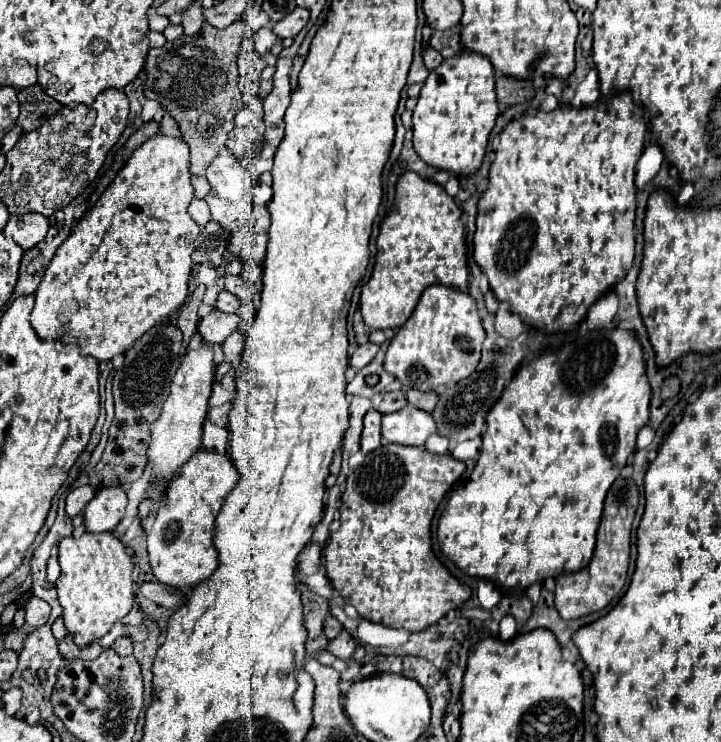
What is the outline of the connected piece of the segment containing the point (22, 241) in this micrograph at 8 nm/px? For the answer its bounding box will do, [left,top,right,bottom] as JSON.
[3,215,49,251]

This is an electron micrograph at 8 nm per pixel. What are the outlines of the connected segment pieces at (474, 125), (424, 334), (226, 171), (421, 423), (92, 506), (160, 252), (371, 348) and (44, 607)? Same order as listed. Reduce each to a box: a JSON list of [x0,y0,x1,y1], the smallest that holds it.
[[413,51,499,177],[385,285,485,391],[205,149,251,193],[381,405,437,447],[83,487,127,533],[31,135,199,363],[349,343,379,371],[25,597,51,627]]

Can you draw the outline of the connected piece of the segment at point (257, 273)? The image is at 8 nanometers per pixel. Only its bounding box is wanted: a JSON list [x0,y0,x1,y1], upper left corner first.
[241,263,261,283]

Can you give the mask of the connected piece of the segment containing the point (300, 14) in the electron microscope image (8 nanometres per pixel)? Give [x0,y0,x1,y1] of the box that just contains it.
[273,9,309,37]

